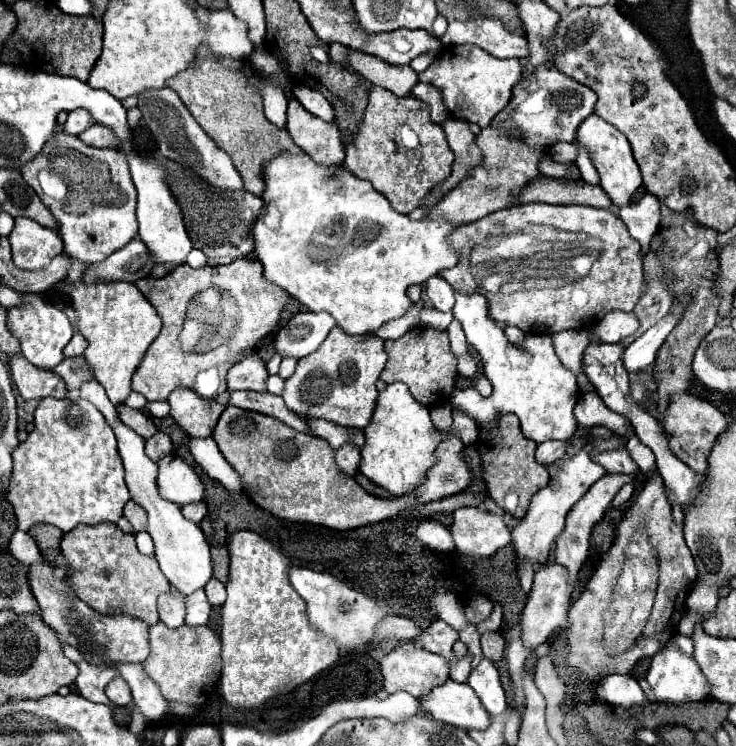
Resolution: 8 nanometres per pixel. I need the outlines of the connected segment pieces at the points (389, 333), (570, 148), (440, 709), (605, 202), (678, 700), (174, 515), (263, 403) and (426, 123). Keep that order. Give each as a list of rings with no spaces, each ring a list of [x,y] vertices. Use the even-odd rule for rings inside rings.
[[[408,310],[404,316],[394,318],[394,320],[386,322],[384,326],[380,326],[380,328],[376,330],[376,336],[380,336],[382,340],[400,338],[400,336],[404,336],[410,328],[416,326],[416,316],[418,316],[418,310]]]
[[[554,144],[550,150],[552,160],[562,162],[562,164],[572,164],[578,154],[578,148],[574,144]]]
[[[448,680],[430,694],[420,696],[420,704],[430,718],[464,730],[486,730],[490,726],[490,714],[468,684]]]
[[[538,178],[522,190],[520,204],[546,202],[546,204],[582,204],[594,208],[612,208],[614,204],[606,198],[602,186],[590,186],[582,180],[562,178]]]
[[[670,640],[654,658],[650,664],[650,670],[646,674],[646,680],[654,692],[656,702],[672,702],[672,704],[682,704],[682,702],[696,702],[696,700],[706,700],[710,694],[710,686],[698,666],[698,662],[692,656],[686,656],[684,652],[678,650],[676,642]]]
[[[96,378],[88,380],[82,384],[80,388],[80,398],[92,402],[104,416],[106,420],[110,420],[110,426],[114,428],[114,434],[118,438],[118,450],[120,456],[124,460],[124,470],[126,470],[126,484],[128,490],[132,492],[134,502],[138,502],[146,512],[148,512],[148,534],[152,536],[154,544],[156,544],[156,560],[160,564],[160,570],[164,572],[164,576],[170,580],[170,584],[180,590],[182,594],[192,594],[198,588],[204,588],[206,582],[212,578],[212,560],[210,560],[210,544],[204,538],[204,532],[200,528],[200,524],[190,522],[182,516],[180,506],[162,498],[158,494],[158,484],[156,484],[156,476],[158,476],[158,464],[154,460],[150,460],[144,452],[146,446],[146,438],[142,438],[140,434],[136,434],[134,430],[130,430],[128,426],[124,426],[118,418],[116,406],[108,400],[106,390],[102,384],[96,382]]]
[[[232,392],[230,404],[238,406],[242,410],[252,410],[252,412],[260,412],[266,416],[274,416],[274,418],[282,420],[284,424],[288,424],[290,428],[310,434],[306,420],[300,418],[298,414],[290,412],[286,408],[284,400],[280,396],[270,394],[270,392]]]
[[[372,86],[364,118],[346,146],[346,170],[372,182],[372,186],[390,200],[394,210],[408,214],[420,206],[436,184],[450,176],[452,164],[454,152],[446,142],[442,126],[430,120],[426,102],[414,96],[398,98],[382,86]]]

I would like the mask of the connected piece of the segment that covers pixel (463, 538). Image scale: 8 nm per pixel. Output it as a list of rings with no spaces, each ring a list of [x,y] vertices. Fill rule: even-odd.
[[[458,508],[450,530],[458,552],[470,558],[494,556],[510,544],[510,530],[502,516],[480,508]]]

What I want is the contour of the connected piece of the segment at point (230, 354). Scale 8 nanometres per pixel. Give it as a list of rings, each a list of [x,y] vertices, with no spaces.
[[[238,258],[224,266],[206,264],[202,268],[180,264],[168,276],[142,278],[136,286],[162,318],[160,336],[152,342],[132,376],[132,390],[146,396],[146,400],[168,400],[174,388],[194,388],[198,372],[208,368],[220,370],[220,392],[224,392],[228,370],[252,354],[258,340],[274,330],[290,298],[280,286],[266,282],[262,264],[250,258]]]

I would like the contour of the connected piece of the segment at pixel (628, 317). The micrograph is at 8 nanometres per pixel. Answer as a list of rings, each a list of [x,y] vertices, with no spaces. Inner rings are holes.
[[[614,310],[614,312],[606,314],[594,326],[600,342],[620,342],[622,338],[634,334],[638,328],[640,328],[638,316],[632,312],[622,312],[622,310]]]

